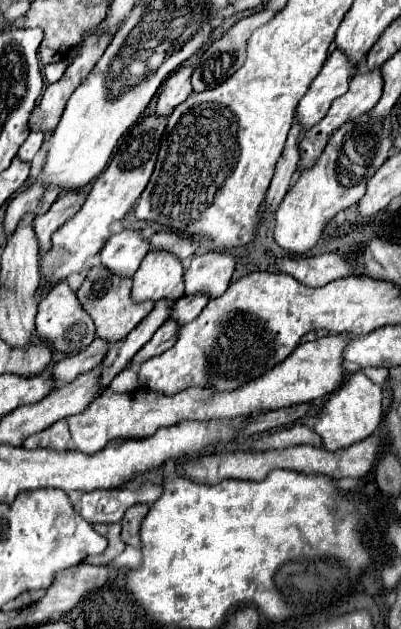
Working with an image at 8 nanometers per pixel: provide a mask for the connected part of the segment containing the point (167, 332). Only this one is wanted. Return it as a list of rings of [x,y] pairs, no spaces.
[[[166,320],[166,322],[154,332],[154,336],[138,350],[138,354],[132,358],[130,366],[132,366],[134,370],[138,370],[138,366],[140,366],[142,362],[146,362],[148,358],[162,354],[166,348],[170,348],[170,346],[176,342],[178,330],[180,330],[180,326],[178,326],[174,320]]]

